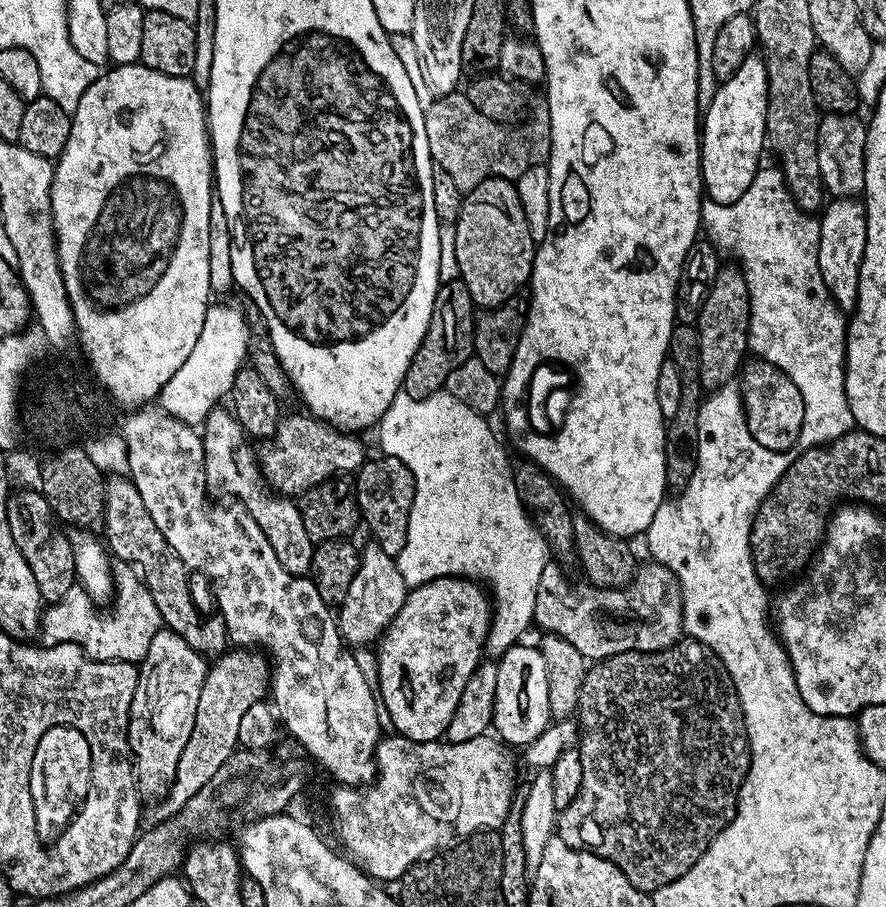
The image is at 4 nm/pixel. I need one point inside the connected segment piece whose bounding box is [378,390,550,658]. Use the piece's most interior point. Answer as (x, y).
(467, 519)

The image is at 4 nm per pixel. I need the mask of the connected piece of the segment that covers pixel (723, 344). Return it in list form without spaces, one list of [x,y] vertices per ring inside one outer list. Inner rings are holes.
[[[722,266],[718,270],[712,289],[706,294],[706,302],[702,302],[700,316],[695,322],[698,330],[700,386],[705,393],[716,392],[722,386],[733,383],[750,352],[748,347],[750,294],[744,273],[739,267],[731,267]]]

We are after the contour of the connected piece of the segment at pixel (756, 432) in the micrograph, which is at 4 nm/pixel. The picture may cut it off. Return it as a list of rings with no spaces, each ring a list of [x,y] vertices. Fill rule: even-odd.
[[[752,358],[743,365],[739,373],[738,387],[744,403],[744,413],[748,419],[748,429],[754,442],[766,446],[766,450],[775,452],[795,448],[799,432],[802,430],[804,403],[802,394],[798,394],[798,386],[794,386],[791,378],[778,366],[766,360]]]

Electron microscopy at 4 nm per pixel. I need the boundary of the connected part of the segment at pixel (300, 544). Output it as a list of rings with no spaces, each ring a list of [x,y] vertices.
[[[213,407],[201,429],[201,451],[209,489],[213,493],[229,492],[232,498],[243,504],[244,509],[254,518],[254,522],[262,526],[262,534],[266,534],[270,546],[274,546],[278,562],[286,566],[291,576],[308,576],[312,570],[314,542],[310,534],[306,534],[306,526],[302,526],[299,507],[289,497],[281,496],[266,487],[264,475],[260,473],[257,453],[248,444],[250,440],[244,428],[227,407],[220,407]]]

